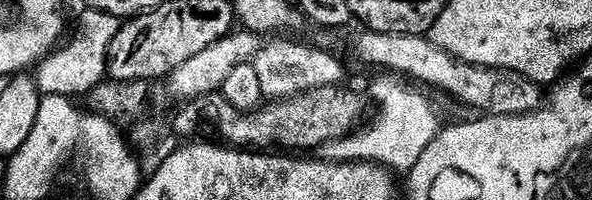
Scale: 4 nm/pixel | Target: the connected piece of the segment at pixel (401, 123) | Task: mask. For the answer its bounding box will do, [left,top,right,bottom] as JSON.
[313,74,441,174]

